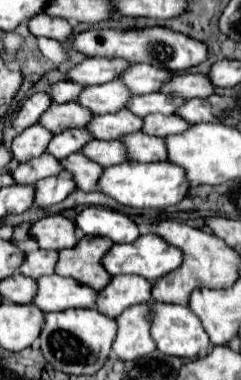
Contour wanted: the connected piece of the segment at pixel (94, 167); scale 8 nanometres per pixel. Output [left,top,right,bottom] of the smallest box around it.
[63,153,103,191]

